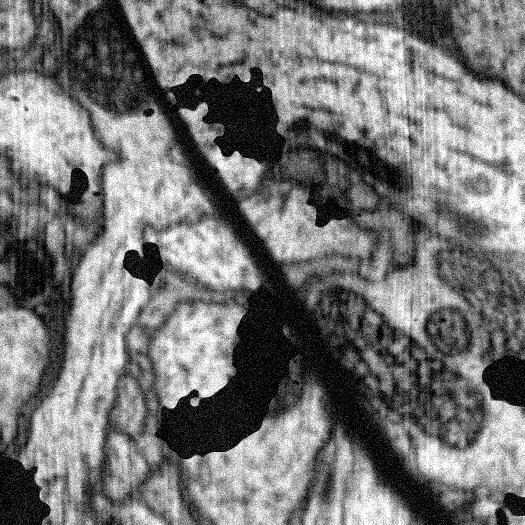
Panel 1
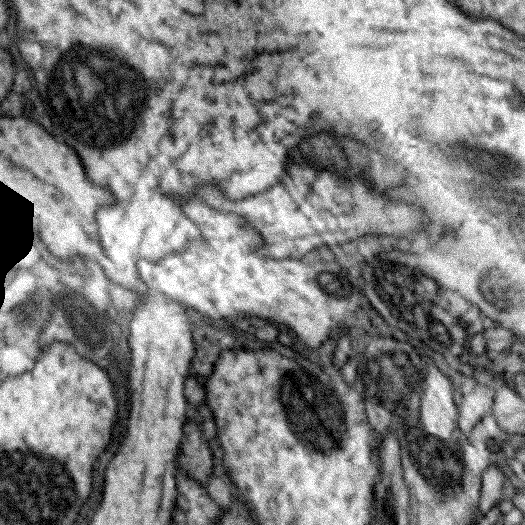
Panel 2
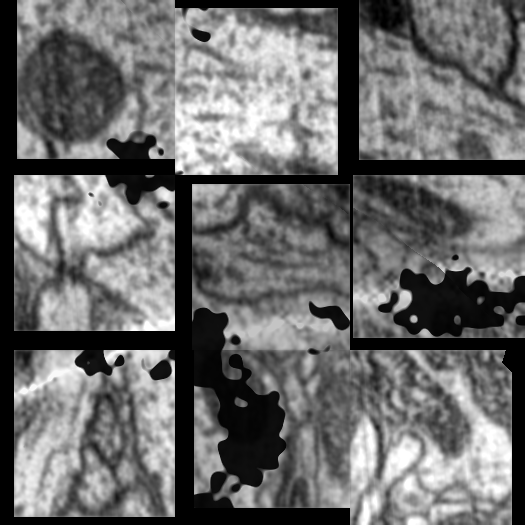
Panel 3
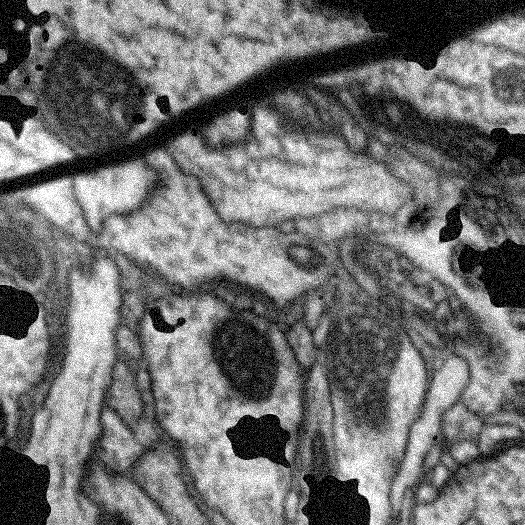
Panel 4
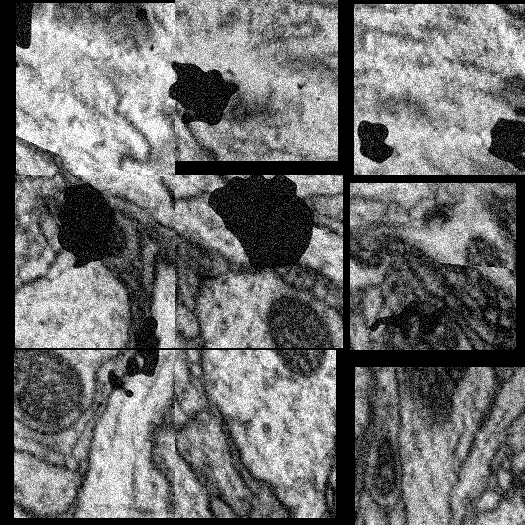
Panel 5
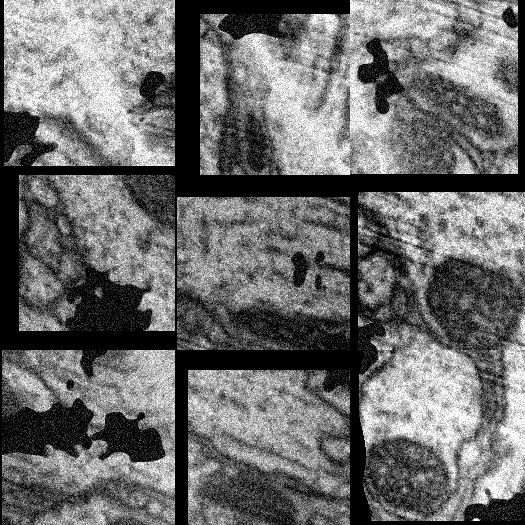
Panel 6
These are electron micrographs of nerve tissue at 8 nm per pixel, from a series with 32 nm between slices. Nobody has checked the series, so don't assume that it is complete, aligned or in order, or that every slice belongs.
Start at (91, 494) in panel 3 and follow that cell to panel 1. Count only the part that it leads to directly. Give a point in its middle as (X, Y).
(125, 470)

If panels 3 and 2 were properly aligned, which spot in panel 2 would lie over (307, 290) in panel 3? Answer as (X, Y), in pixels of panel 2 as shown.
(353, 239)

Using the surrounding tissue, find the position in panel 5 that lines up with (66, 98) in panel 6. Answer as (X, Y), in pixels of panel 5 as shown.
(192, 26)

